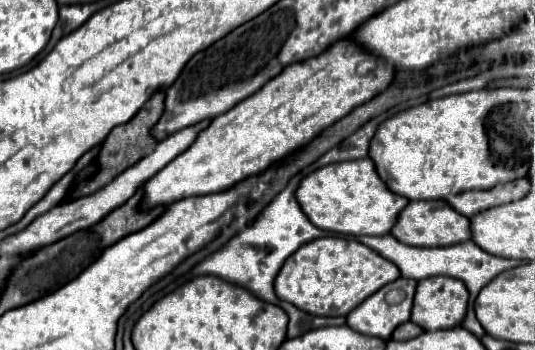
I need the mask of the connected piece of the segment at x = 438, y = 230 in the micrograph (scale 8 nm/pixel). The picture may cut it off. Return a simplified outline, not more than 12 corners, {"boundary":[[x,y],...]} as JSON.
{"boundary":[[411,201],[391,229],[405,243],[471,239],[445,201]]}

